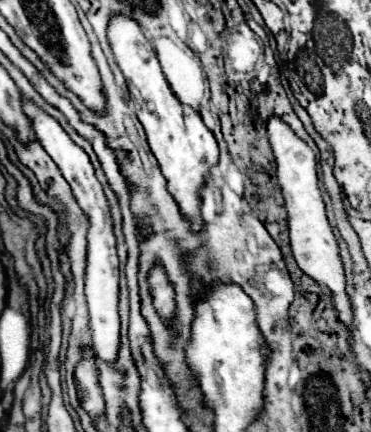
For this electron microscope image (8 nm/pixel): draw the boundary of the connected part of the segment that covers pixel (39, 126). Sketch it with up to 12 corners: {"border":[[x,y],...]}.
{"border":[[23,101],[37,141],[89,221],[85,295],[99,359],[119,349],[119,261],[89,157]]}

